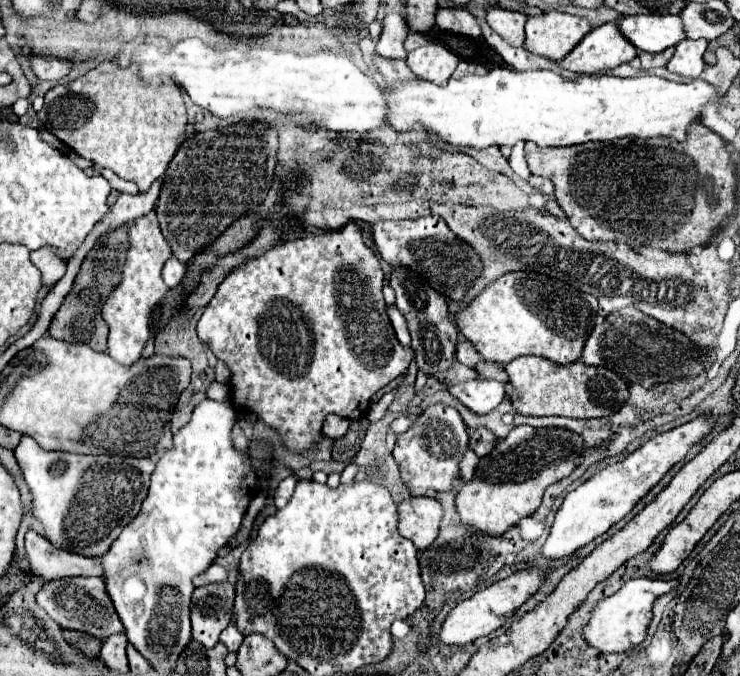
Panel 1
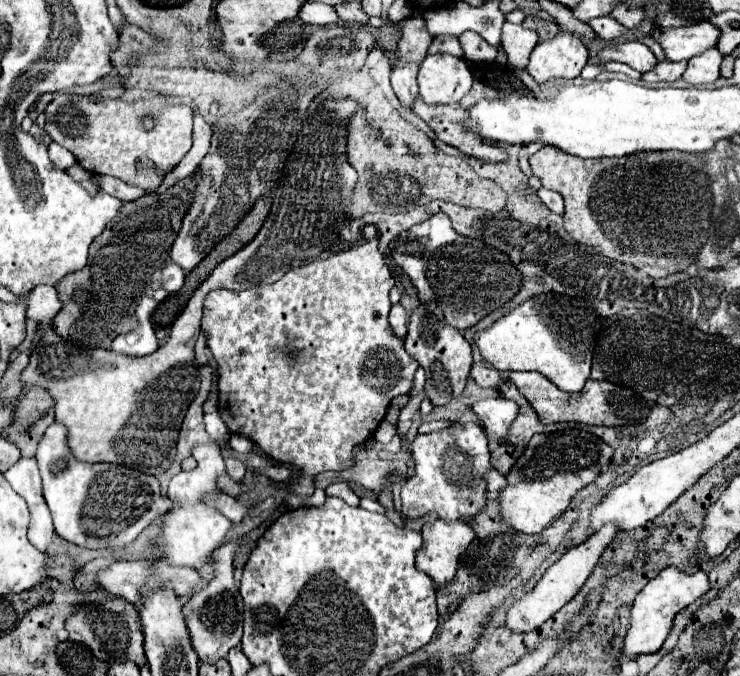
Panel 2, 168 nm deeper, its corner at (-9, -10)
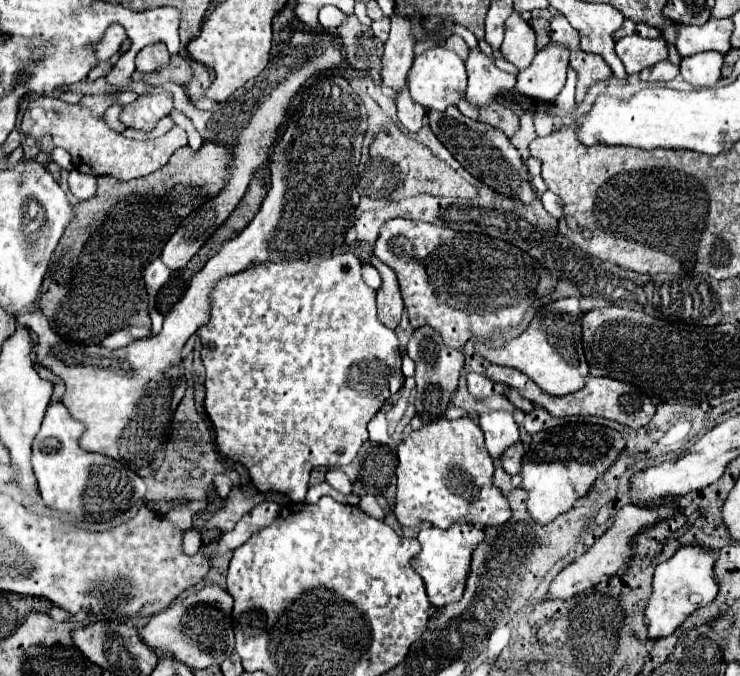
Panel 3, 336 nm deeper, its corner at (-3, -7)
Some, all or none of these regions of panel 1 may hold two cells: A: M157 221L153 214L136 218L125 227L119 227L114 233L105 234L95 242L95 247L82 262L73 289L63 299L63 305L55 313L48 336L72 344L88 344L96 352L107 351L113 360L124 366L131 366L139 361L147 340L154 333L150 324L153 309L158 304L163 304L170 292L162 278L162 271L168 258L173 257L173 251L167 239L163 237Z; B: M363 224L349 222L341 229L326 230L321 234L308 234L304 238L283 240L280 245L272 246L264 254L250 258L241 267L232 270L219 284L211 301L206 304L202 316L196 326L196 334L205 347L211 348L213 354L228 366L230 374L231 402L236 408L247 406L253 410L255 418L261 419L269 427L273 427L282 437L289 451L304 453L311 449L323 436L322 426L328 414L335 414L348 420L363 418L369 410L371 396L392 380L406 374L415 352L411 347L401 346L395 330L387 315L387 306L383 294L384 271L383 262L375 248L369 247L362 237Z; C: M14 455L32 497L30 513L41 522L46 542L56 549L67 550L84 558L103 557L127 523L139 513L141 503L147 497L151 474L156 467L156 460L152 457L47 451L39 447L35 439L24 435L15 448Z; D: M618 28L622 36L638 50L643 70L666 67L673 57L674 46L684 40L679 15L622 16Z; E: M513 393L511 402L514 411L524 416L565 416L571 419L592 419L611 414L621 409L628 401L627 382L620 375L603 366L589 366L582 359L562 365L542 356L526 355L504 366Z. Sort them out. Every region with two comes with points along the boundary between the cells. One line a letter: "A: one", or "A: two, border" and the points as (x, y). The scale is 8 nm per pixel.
A: two, border (125, 227), (127, 244), (121, 277), (101, 306), (101, 316), (108, 329), (107, 350)
B: one
C: one
D: two, border (673, 47), (666, 47), (656, 52), (638, 51)
E: one

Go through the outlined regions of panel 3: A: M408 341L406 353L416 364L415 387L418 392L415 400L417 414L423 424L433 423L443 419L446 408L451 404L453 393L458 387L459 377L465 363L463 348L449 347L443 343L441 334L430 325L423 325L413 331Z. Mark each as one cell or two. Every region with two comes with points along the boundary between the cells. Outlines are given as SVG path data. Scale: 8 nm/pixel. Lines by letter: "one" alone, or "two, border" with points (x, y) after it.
A: one

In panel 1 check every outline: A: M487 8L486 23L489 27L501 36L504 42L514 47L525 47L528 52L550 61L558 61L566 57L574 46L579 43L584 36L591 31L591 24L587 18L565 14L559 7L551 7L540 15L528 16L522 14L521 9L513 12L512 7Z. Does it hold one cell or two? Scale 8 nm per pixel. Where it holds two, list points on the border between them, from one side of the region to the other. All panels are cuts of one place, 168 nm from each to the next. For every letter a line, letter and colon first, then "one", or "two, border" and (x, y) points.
A: two, border (527, 17), (523, 26), (525, 35), (524, 46)

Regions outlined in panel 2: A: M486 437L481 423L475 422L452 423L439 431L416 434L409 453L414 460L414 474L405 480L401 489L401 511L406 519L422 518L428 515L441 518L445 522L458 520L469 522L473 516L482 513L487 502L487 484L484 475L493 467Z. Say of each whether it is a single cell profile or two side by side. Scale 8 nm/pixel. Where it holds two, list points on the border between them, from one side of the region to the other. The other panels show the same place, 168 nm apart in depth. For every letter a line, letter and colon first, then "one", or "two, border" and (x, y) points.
A: one

